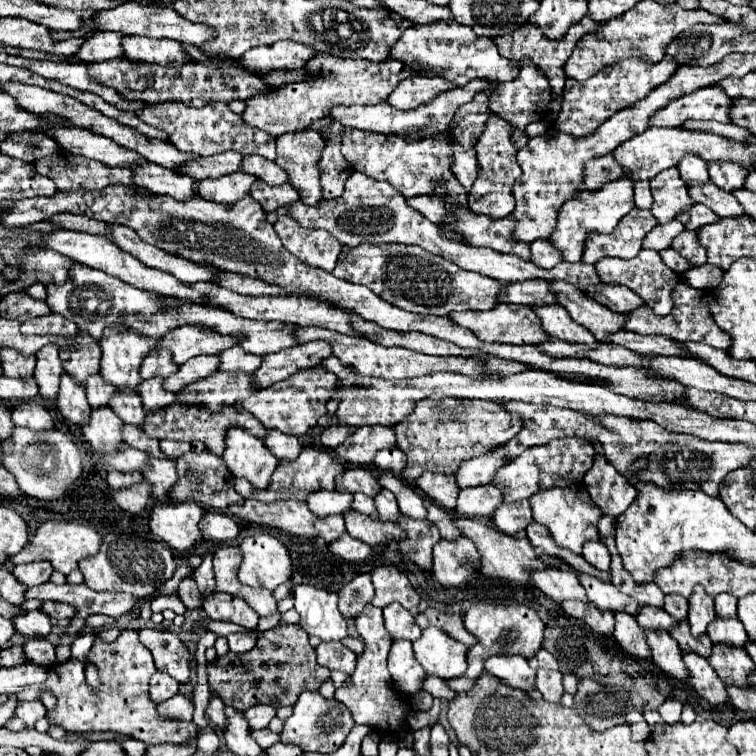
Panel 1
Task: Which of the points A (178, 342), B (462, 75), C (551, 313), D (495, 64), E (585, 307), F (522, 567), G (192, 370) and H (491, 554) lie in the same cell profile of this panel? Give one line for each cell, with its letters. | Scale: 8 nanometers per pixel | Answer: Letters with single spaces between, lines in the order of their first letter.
A
B D
C
E
F H
G

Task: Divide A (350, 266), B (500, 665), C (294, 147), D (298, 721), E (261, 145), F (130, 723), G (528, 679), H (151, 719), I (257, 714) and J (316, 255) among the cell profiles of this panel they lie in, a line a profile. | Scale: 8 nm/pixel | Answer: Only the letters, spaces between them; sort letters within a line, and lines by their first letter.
A
B G
C
D
E
F H
I
J

